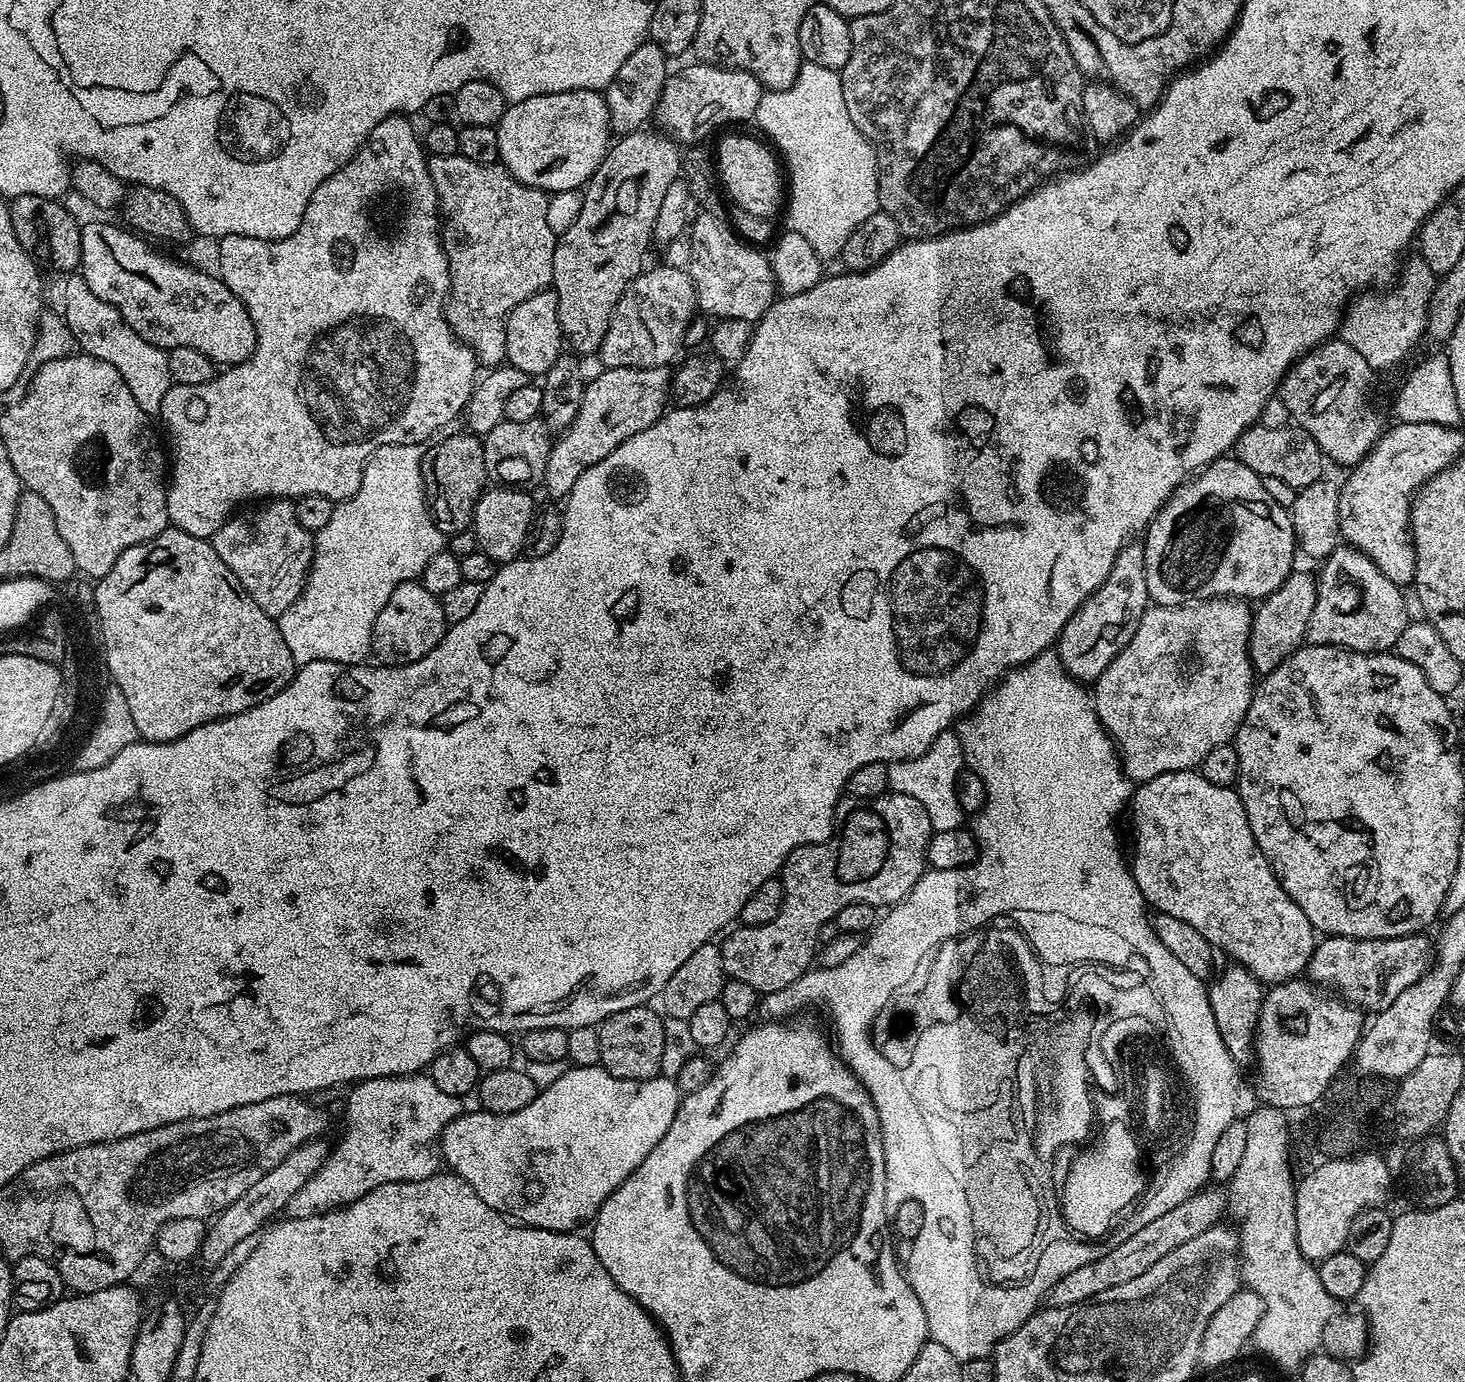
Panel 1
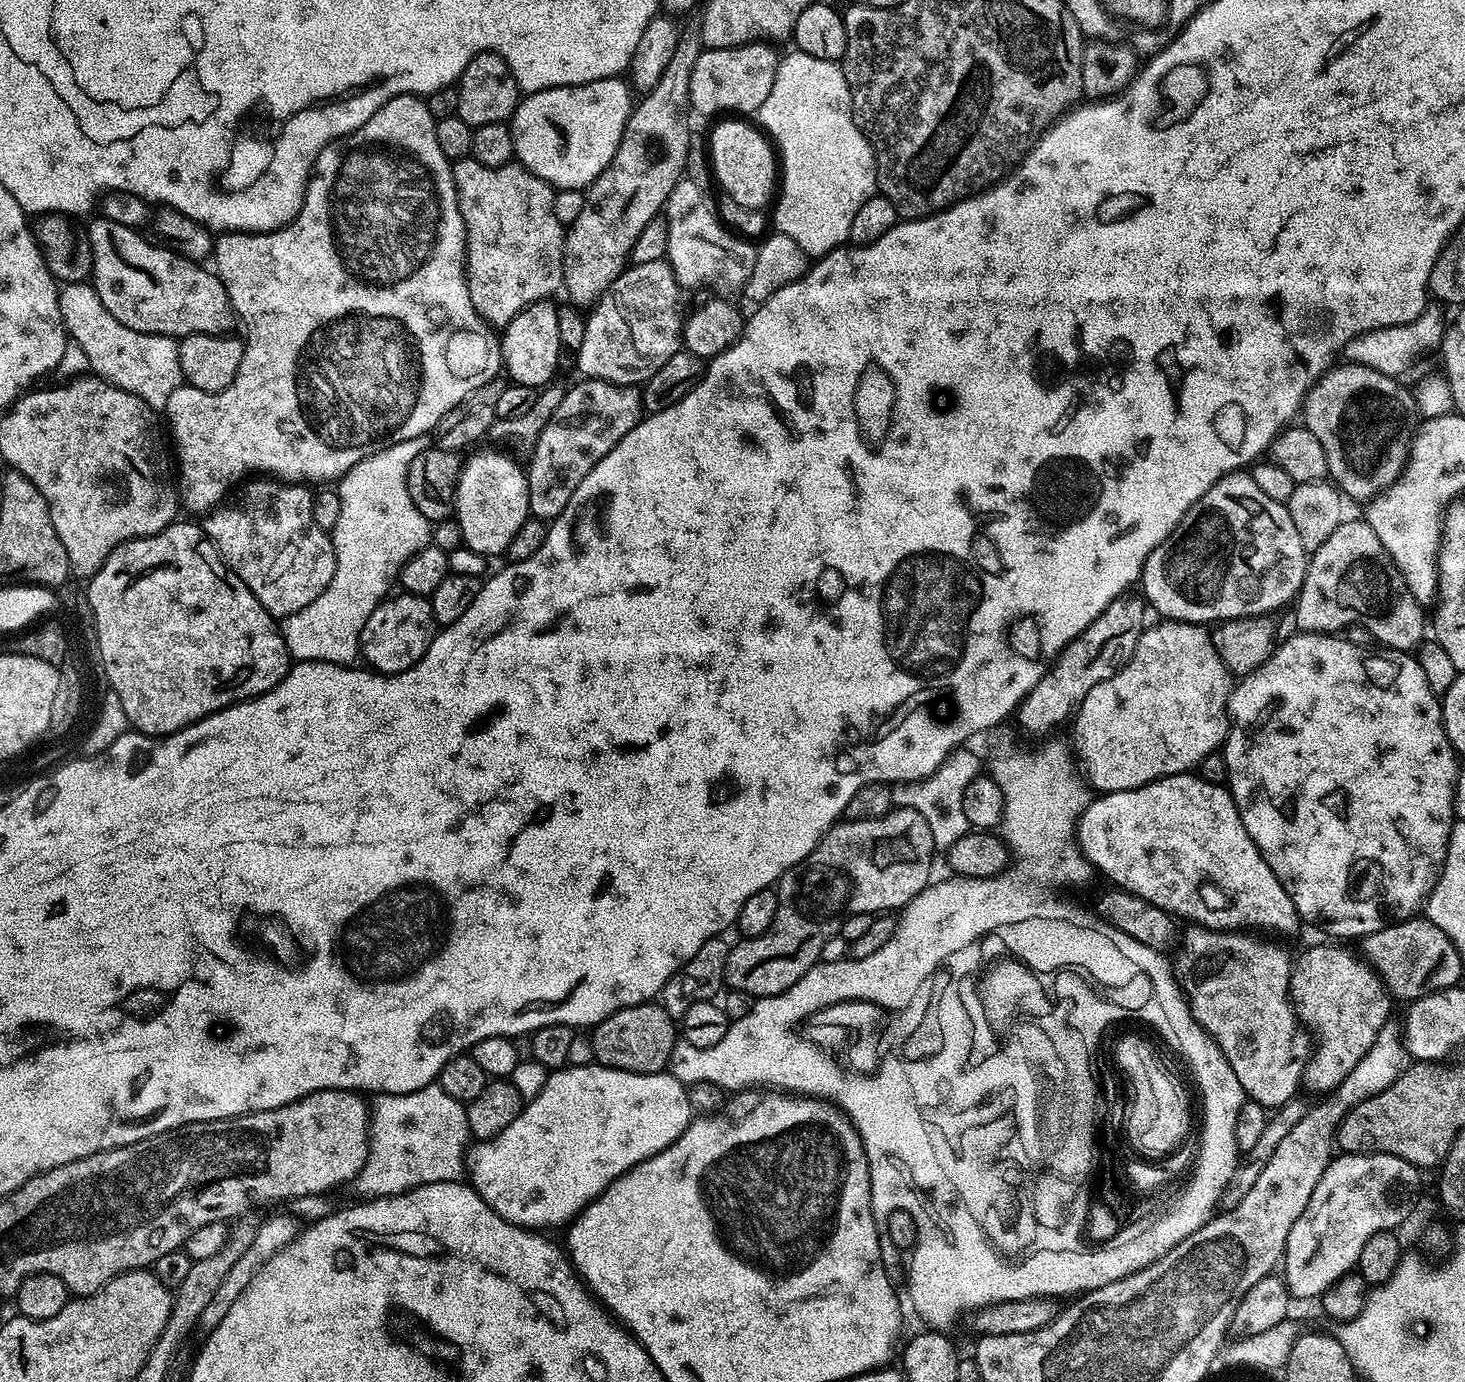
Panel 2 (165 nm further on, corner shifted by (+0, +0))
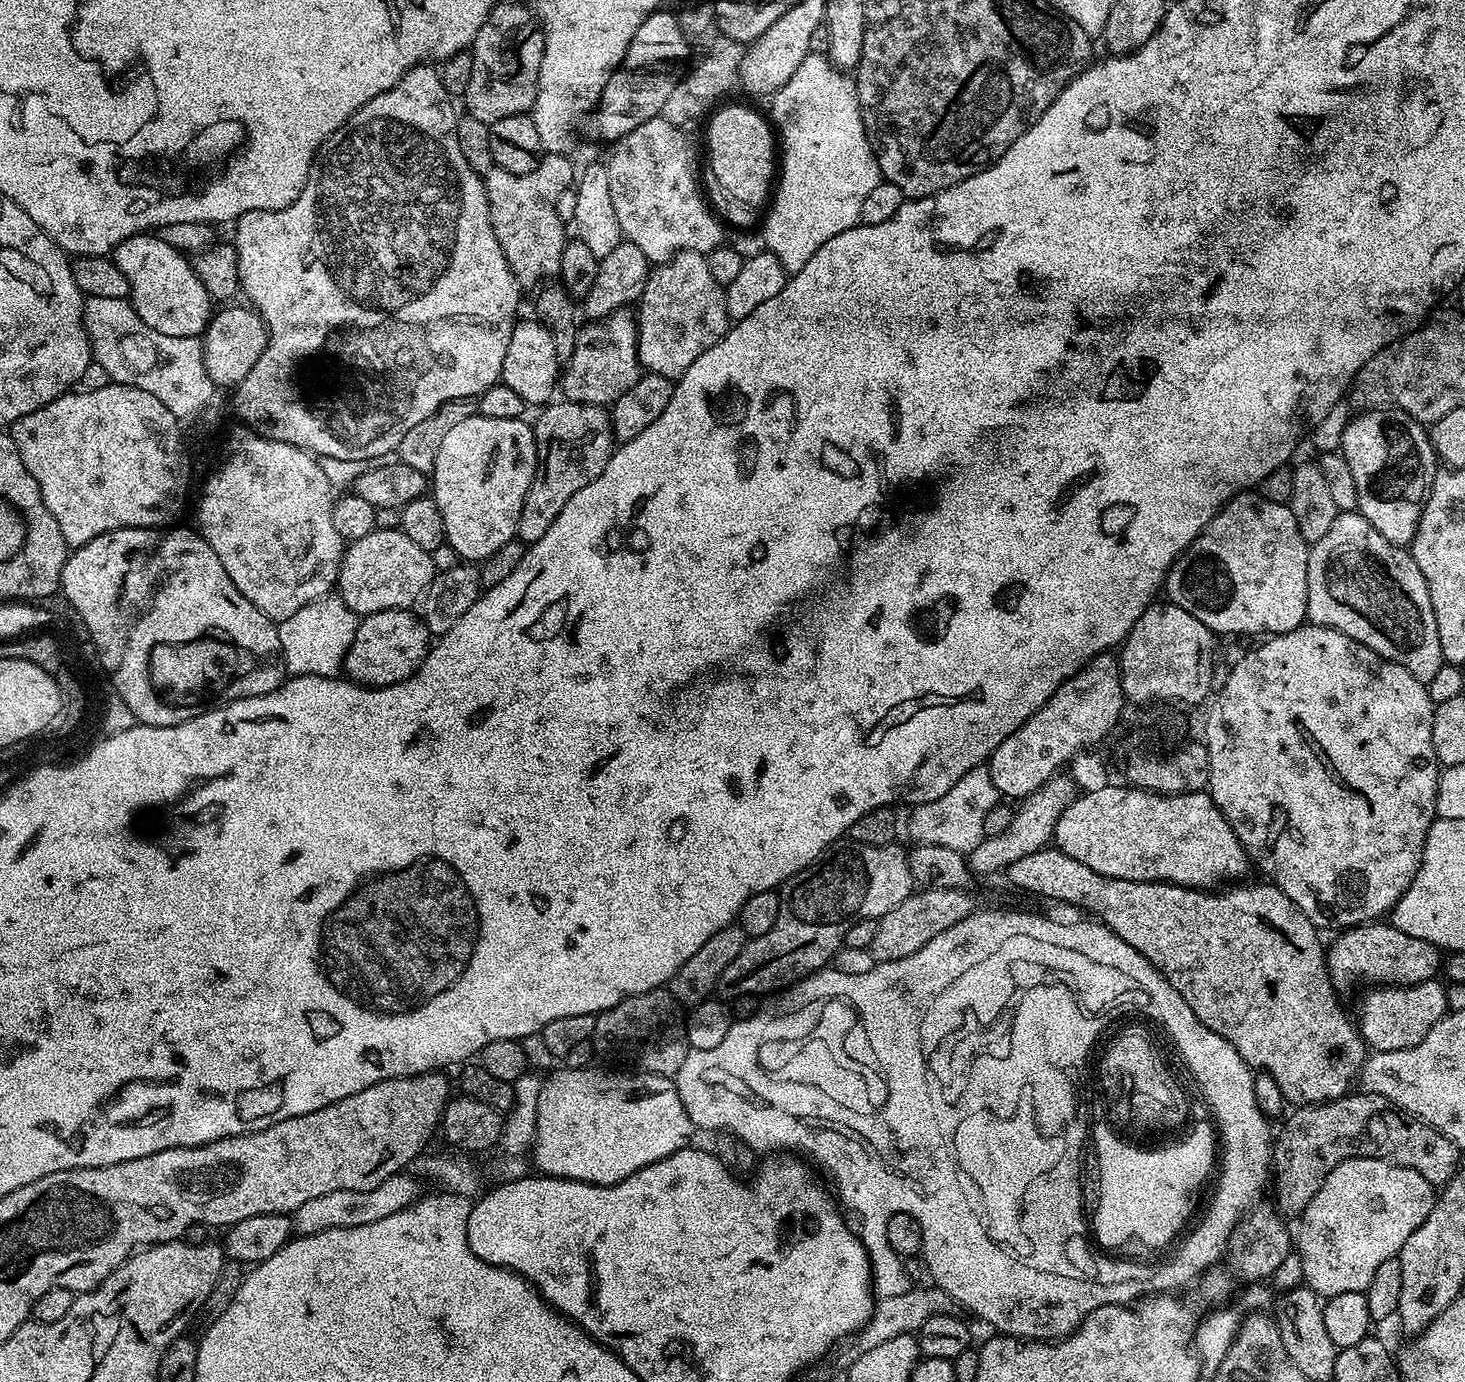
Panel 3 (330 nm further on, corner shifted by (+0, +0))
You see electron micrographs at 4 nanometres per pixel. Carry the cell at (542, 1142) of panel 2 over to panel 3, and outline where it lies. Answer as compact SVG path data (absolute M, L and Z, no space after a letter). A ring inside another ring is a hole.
M564 1066L561 1072L543 1081L538 1098L535 1143L530 1148L531 1163L543 1175L556 1176L559 1180L581 1180L587 1184L617 1184L630 1174L689 1147L691 1140L688 1139L694 1133L694 1125L669 1077L639 1070L603 1072L596 1067Z

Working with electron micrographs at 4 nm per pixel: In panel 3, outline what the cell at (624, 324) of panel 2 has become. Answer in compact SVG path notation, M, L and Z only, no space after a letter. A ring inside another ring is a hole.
M625 307L585 325L576 333L574 354L563 365L558 384L565 400L611 406L642 375L636 345L636 318Z

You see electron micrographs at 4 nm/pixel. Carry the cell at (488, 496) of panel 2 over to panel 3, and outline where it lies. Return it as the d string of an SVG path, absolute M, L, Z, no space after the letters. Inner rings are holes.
M474 415L466 418L466 422L458 422L458 426L453 426L446 438L442 438L442 446L438 450L438 458L434 458L434 470L430 474L430 496L436 500L438 511L441 514L442 526L444 527L444 540L450 546L454 546L454 550L460 555L461 561L479 562L484 560L490 554L494 554L494 550L502 550L502 546L506 546L506 542L510 542L516 536L516 527L518 526L518 518L524 509L526 502L526 494L532 488L532 482L536 479L536 433L531 423L527 424L527 419L521 418L486 418L482 415Z

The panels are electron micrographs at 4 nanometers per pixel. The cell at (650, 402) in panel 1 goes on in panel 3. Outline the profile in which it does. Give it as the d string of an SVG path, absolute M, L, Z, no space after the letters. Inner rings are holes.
M561 399L560 404L552 402L543 409L544 412L537 420L534 420L534 431L536 433L536 479L532 482L532 488L526 494L526 502L522 514L518 518L518 526L516 527L516 536L523 540L525 545L538 542L542 538L542 534L546 534L546 530L550 530L550 526L554 526L554 518L558 518L558 514L562 514L562 506L566 506L566 502L570 502L570 498L574 494L578 494L578 490L582 490L582 486L590 486L590 482L594 482L594 478L598 478L598 474L602 474L602 470L606 470L609 458L612 457L614 451L614 437L612 434L612 418L607 407L599 404L579 404L573 400Z

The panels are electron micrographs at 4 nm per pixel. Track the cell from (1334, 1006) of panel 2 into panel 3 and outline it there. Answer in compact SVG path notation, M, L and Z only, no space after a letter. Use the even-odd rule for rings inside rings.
M1369 922L1339 933L1340 936L1326 948L1328 974L1337 989L1344 990L1351 984L1363 986L1403 986L1421 984L1427 980L1437 979L1442 972L1442 952L1430 942L1422 942L1422 938L1414 938L1410 934L1402 934L1391 922Z

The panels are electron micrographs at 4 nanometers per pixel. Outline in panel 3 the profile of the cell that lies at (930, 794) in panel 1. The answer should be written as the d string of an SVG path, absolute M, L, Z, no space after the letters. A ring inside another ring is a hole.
M987 767L972 768L942 798L934 798L934 802L917 804L908 816L908 832L913 841L930 846L946 846L949 850L958 850L965 854L974 850L978 842L983 840L986 814L994 810L996 804L1001 803L1000 791L994 786Z

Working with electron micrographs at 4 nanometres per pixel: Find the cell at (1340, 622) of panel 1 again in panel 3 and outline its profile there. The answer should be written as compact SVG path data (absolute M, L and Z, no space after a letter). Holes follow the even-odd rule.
M1341 511L1326 538L1308 549L1308 614L1313 624L1338 630L1374 650L1384 660L1394 662L1410 674L1427 682L1446 663L1438 642L1438 622L1434 622L1434 606L1430 606L1430 590L1418 562L1407 547L1391 544L1370 526L1359 511Z

